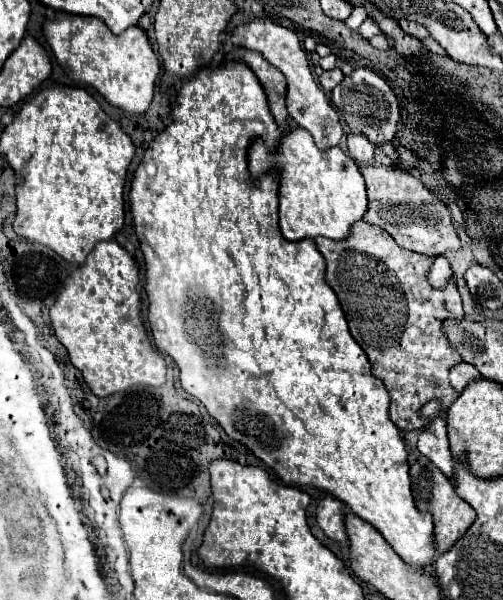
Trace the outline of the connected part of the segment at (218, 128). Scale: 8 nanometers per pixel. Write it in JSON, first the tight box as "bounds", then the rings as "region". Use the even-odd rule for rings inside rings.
{"bounds":[129,60,435,568],"region":[[[225,60],[217,68],[201,68],[195,76],[187,78],[175,98],[175,106],[171,112],[173,124],[169,124],[163,132],[155,136],[151,146],[145,150],[141,164],[137,166],[131,190],[129,190],[129,210],[135,224],[135,234],[141,244],[141,252],[145,256],[145,290],[149,298],[149,326],[153,332],[153,342],[157,350],[167,352],[181,370],[181,386],[187,394],[195,396],[207,412],[221,424],[229,438],[245,444],[259,460],[263,460],[269,468],[277,472],[277,476],[285,484],[301,484],[301,486],[315,486],[323,488],[341,500],[349,510],[373,524],[383,538],[393,546],[393,550],[413,568],[427,568],[433,564],[435,544],[433,544],[433,520],[429,514],[421,514],[411,496],[411,478],[409,478],[409,464],[407,464],[407,450],[401,438],[401,432],[389,420],[389,392],[385,386],[373,378],[371,366],[367,362],[365,352],[353,340],[347,330],[345,314],[337,302],[337,296],[325,282],[325,260],[317,250],[313,240],[301,242],[287,242],[279,232],[279,172],[269,170],[261,176],[251,176],[247,150],[255,138],[261,138],[267,150],[275,152],[281,144],[281,130],[273,120],[273,114],[267,106],[265,90],[259,86],[257,76],[253,70],[241,60]],[[215,324],[217,332],[213,336],[211,326]]]}

